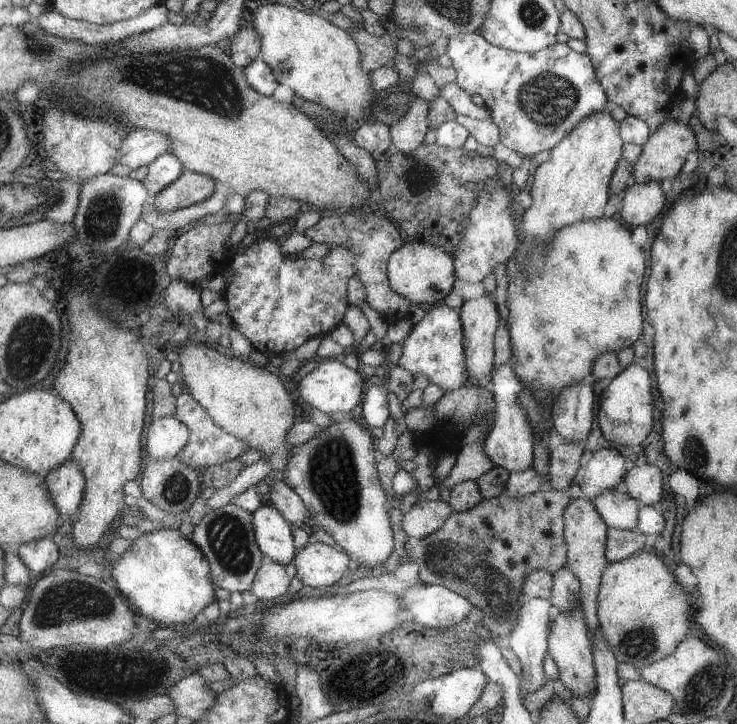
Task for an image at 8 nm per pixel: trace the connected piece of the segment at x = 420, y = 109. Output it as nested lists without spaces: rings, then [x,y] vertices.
[[[416,97],[402,119],[391,126],[393,147],[401,153],[412,153],[424,142],[430,130],[430,102],[423,97]]]

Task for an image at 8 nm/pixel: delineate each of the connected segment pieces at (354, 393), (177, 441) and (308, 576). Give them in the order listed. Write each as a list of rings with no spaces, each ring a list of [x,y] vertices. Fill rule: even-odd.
[[[327,359],[321,361],[318,367],[300,380],[297,390],[304,407],[311,406],[332,417],[333,414],[341,415],[354,408],[360,410],[363,400],[363,376],[359,374],[359,369],[350,367],[345,361]]]
[[[175,415],[153,418],[146,434],[148,460],[173,460],[187,446],[191,433],[189,427]]]
[[[311,542],[296,554],[295,576],[315,590],[328,586],[333,588],[334,584],[351,572],[351,558],[339,546]]]

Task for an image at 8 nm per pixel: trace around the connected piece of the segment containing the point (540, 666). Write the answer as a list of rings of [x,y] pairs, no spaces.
[[[526,597],[525,604],[520,608],[520,619],[516,629],[509,638],[509,647],[515,651],[515,654],[517,654],[522,662],[520,679],[523,697],[529,693],[537,692],[540,688],[543,688],[545,682],[547,682],[548,674],[545,672],[544,662],[549,654],[549,637],[551,632],[549,627],[551,622],[549,623],[549,620],[551,620],[554,613],[555,610],[552,600],[539,597]]]

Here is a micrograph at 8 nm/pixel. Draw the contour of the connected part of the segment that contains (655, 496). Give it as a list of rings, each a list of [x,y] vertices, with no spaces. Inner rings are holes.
[[[631,465],[631,469],[624,478],[623,489],[635,497],[639,504],[653,505],[657,507],[665,494],[663,494],[663,472],[654,465],[636,466]]]

